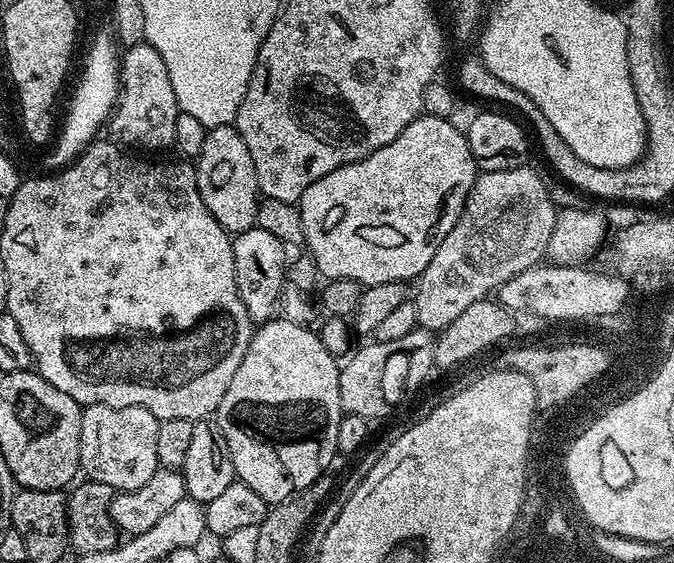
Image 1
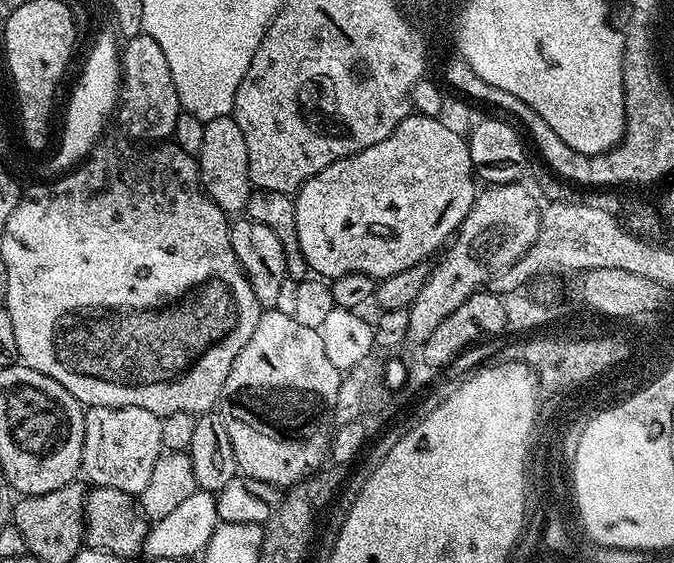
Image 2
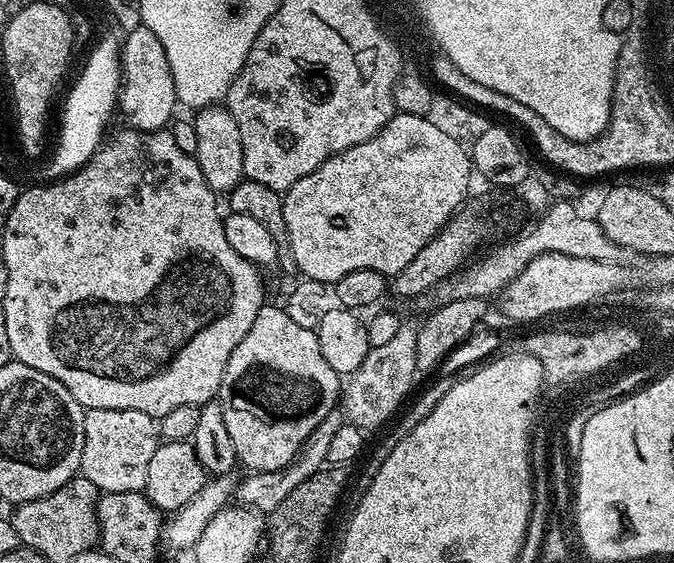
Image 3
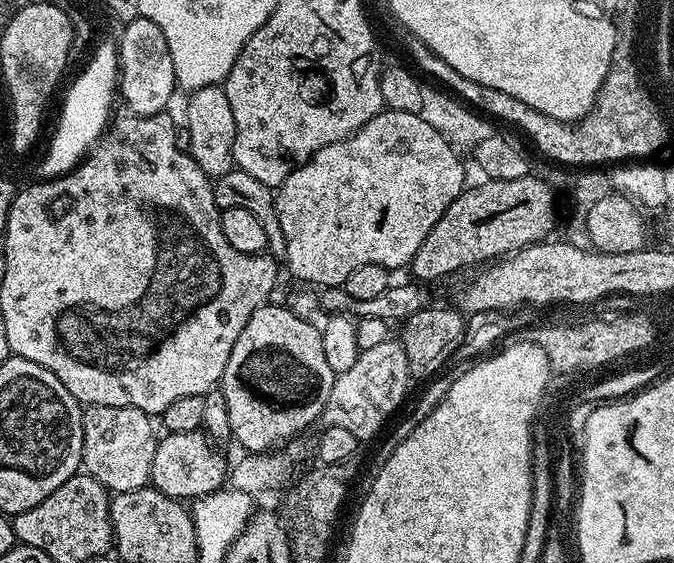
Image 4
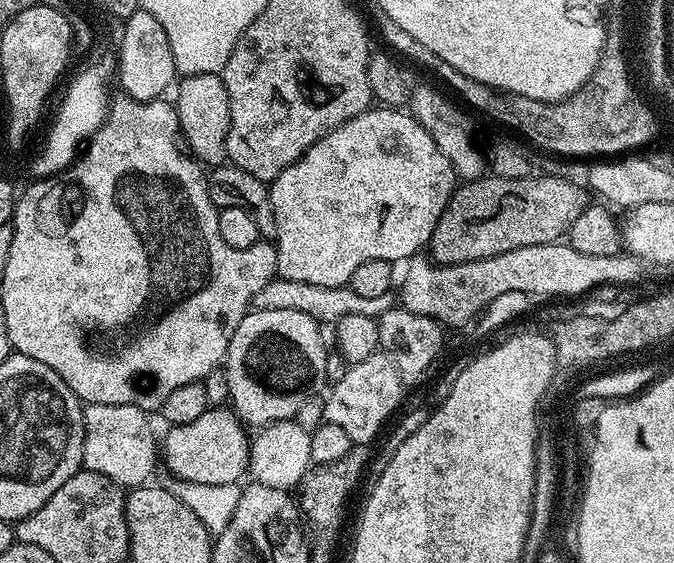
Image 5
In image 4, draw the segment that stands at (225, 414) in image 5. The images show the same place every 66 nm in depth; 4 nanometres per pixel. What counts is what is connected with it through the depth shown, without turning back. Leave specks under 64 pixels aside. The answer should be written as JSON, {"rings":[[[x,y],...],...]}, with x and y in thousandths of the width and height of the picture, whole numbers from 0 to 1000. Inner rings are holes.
{"rings":[[[301,766],[258,771],[251,767],[239,773],[231,783],[228,821],[226,822],[224,865],[233,867],[240,877],[269,892],[285,892],[295,881],[306,881],[313,874],[334,865],[341,837],[340,819],[332,819],[332,810],[325,803],[325,794],[318,792]]]}

